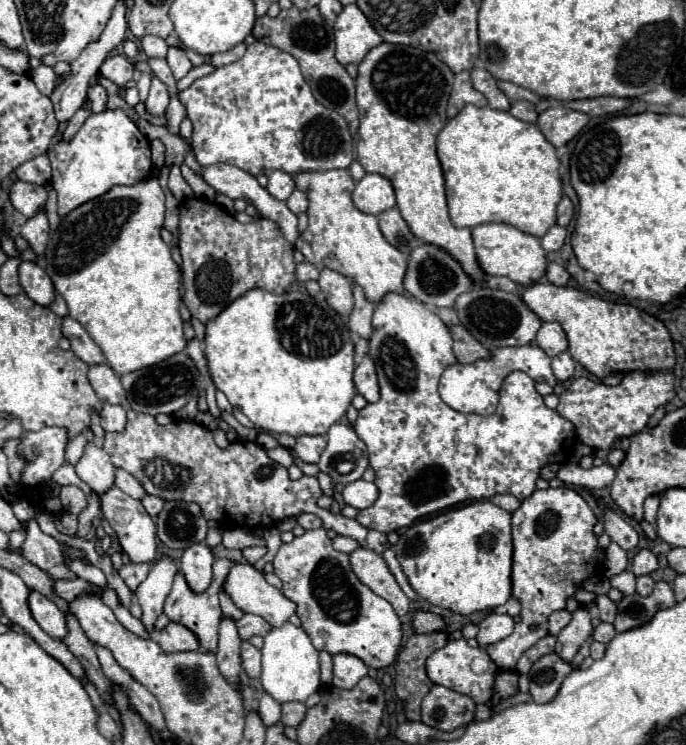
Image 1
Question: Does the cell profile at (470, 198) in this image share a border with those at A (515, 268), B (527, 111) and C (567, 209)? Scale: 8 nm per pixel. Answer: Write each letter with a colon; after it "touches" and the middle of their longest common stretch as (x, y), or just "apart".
A: touches (507, 224)
B: touches (519, 118)
C: touches (557, 207)

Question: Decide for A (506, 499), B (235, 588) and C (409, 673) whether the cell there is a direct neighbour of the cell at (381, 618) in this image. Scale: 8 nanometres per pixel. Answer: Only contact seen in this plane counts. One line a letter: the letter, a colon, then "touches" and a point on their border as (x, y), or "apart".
A: apart
B: touches (288, 599)
C: touches (396, 654)

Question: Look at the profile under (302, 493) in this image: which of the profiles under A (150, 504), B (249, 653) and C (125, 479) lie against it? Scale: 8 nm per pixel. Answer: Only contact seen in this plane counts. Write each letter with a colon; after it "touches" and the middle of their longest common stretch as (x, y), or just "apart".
A: touches (156, 496)
B: apart
C: touches (134, 477)

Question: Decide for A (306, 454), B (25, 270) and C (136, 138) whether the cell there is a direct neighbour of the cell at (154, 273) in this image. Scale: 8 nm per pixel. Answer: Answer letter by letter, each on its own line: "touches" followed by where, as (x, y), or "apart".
A: apart
B: touches (49, 278)
C: touches (106, 192)

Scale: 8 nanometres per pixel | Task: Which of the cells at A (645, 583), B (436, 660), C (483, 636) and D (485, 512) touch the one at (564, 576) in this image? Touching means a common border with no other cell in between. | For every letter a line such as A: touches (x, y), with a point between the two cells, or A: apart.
A: apart
B: touches (491, 658)
C: touches (502, 638)
D: touches (512, 554)

